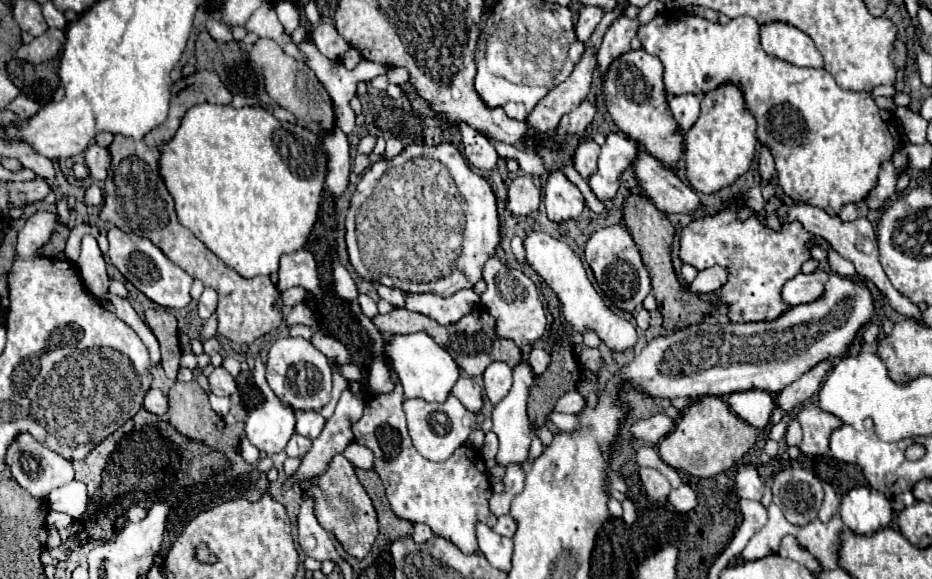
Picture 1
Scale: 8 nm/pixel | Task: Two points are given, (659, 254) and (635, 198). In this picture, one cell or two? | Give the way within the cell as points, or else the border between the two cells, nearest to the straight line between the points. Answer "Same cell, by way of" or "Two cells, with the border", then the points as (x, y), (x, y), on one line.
Same cell, by way of (650, 226)

